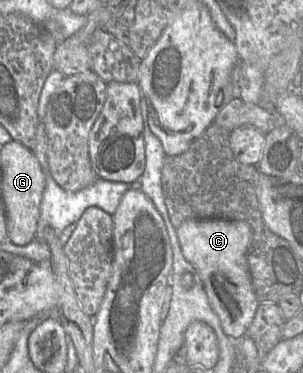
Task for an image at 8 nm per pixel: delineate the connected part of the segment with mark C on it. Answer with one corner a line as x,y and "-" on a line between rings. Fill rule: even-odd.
188,219
177,228
176,233
185,258
196,268
201,277
210,306
219,317
223,332
233,340
239,341
247,334
260,304
254,292
247,263
247,250
253,234
251,226
241,220

